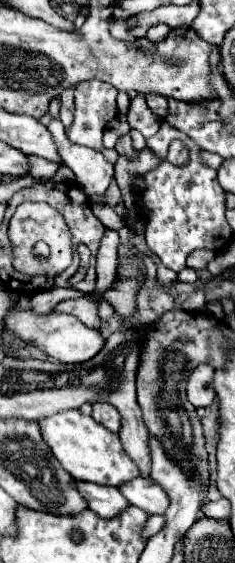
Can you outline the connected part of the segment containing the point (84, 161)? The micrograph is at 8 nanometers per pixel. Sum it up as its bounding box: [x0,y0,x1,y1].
[47,120,113,196]

